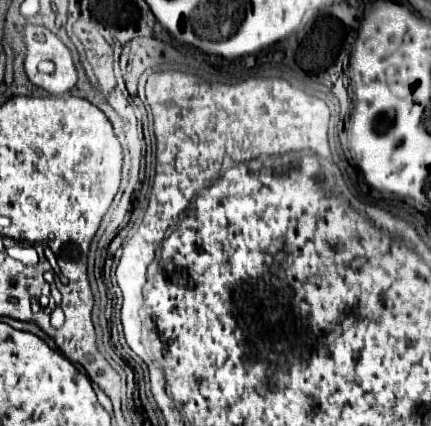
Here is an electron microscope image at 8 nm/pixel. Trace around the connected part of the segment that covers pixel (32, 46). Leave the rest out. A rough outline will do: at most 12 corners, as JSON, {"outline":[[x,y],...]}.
{"outline":[[25,26],[25,72],[65,94],[77,82],[69,48],[43,26]]}

